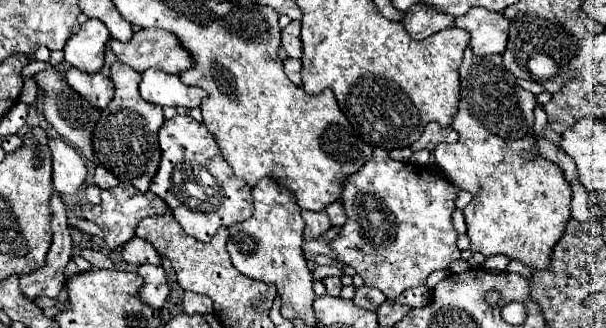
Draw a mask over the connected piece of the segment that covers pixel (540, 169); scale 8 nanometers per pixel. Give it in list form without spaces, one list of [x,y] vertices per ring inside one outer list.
[[[471,47],[465,49],[459,73],[463,87],[461,103],[451,125],[459,133],[459,141],[439,143],[433,151],[433,157],[457,187],[467,189],[473,195],[473,201],[463,209],[471,251],[479,251],[485,257],[507,255],[509,259],[525,263],[529,269],[547,269],[553,247],[563,237],[565,225],[571,219],[571,185],[567,183],[561,167],[543,159],[541,155],[537,155],[533,161],[521,159],[521,151],[537,149],[533,145],[535,95],[521,89],[517,79],[503,65],[493,65],[493,55],[479,57],[471,51]]]

